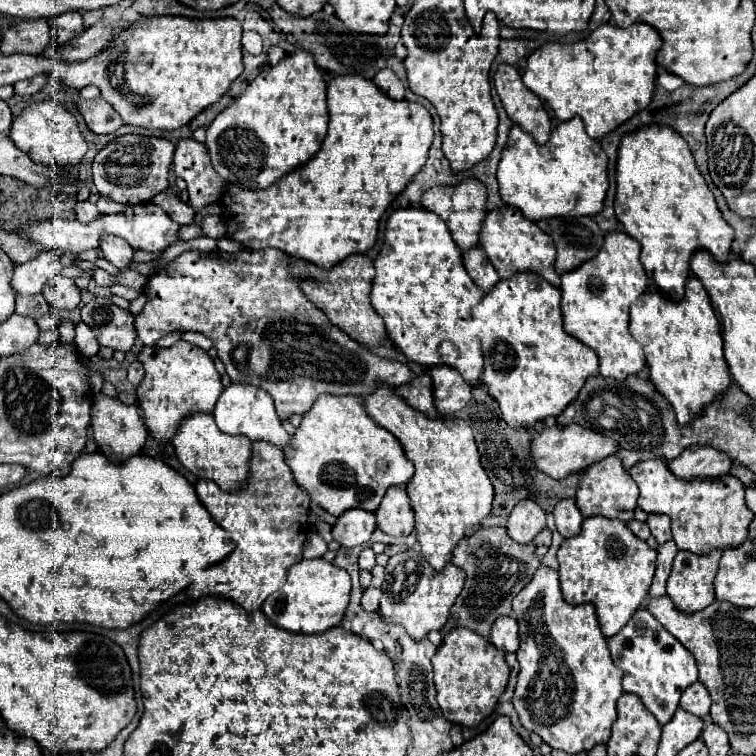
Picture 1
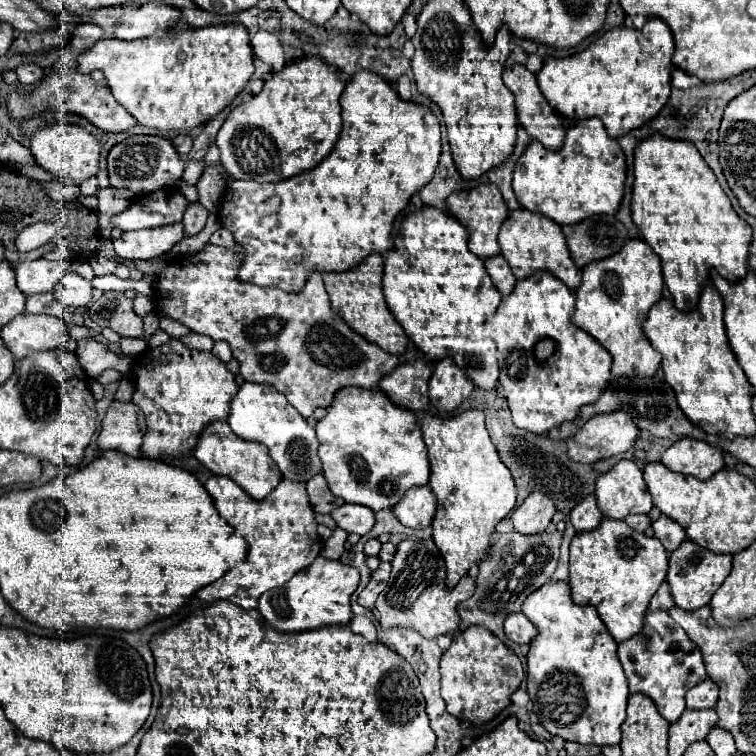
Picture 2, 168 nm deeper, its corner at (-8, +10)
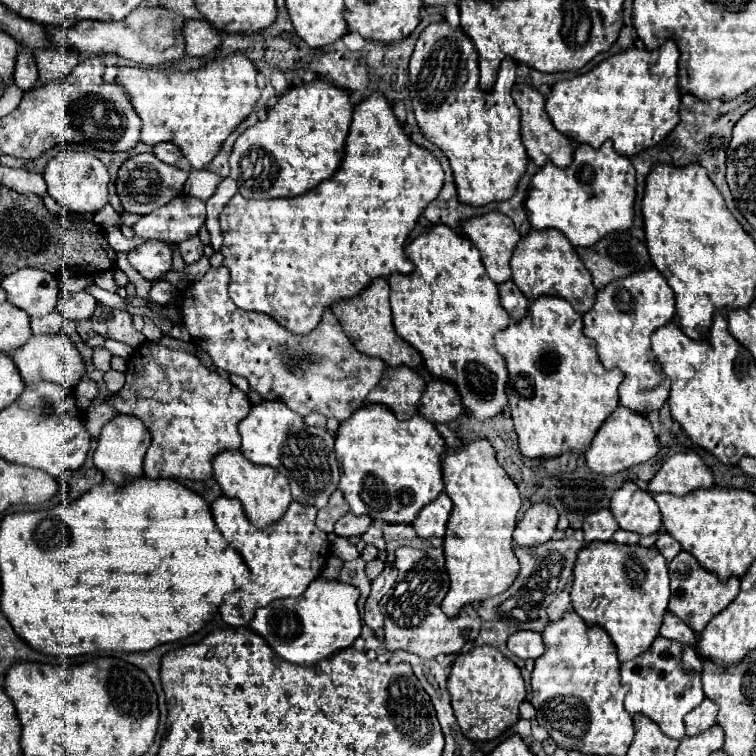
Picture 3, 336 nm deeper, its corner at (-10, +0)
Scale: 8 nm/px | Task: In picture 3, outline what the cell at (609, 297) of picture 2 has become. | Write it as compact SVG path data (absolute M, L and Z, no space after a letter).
M646 268L624 278L616 278L598 290L594 306L582 316L584 336L594 342L602 364L606 368L620 368L624 380L618 388L622 406L636 412L660 410L670 392L670 380L662 374L652 348L650 334L668 324L674 316L674 292L668 288L666 278L656 268Z

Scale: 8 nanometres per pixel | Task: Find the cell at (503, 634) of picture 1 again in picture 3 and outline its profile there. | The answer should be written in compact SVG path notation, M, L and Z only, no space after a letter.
M518 630L508 638L508 650L518 658L538 658L544 654L544 642L538 632Z

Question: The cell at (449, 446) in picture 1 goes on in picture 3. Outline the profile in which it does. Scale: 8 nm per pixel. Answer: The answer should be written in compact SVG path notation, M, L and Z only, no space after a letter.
M484 438L470 440L454 452L446 448L442 458L444 492L452 500L452 512L444 536L450 590L440 608L446 616L456 616L464 604L478 604L478 600L496 596L516 578L518 560L512 552L512 532L520 510L520 494L498 464L492 444Z

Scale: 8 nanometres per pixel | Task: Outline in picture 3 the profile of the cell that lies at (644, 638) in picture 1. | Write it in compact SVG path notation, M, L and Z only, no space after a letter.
M658 636L646 652L620 666L620 676L628 690L624 706L630 714L646 714L670 738L682 740L686 736L684 716L706 698L700 680L702 660L694 646Z

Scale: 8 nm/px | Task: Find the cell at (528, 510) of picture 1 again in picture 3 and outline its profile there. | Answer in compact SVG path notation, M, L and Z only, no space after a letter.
M540 502L526 510L524 518L516 524L514 542L518 546L538 546L552 538L558 522L558 512L554 506Z

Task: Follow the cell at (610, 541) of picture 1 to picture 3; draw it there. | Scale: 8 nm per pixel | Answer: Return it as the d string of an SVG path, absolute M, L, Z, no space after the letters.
M590 542L578 552L574 564L574 582L570 590L572 608L576 614L594 626L602 626L618 648L618 660L632 660L640 652L648 650L652 640L658 636L662 614L666 612L670 598L670 578L666 558L656 548L644 548L640 544L616 544L616 542Z

